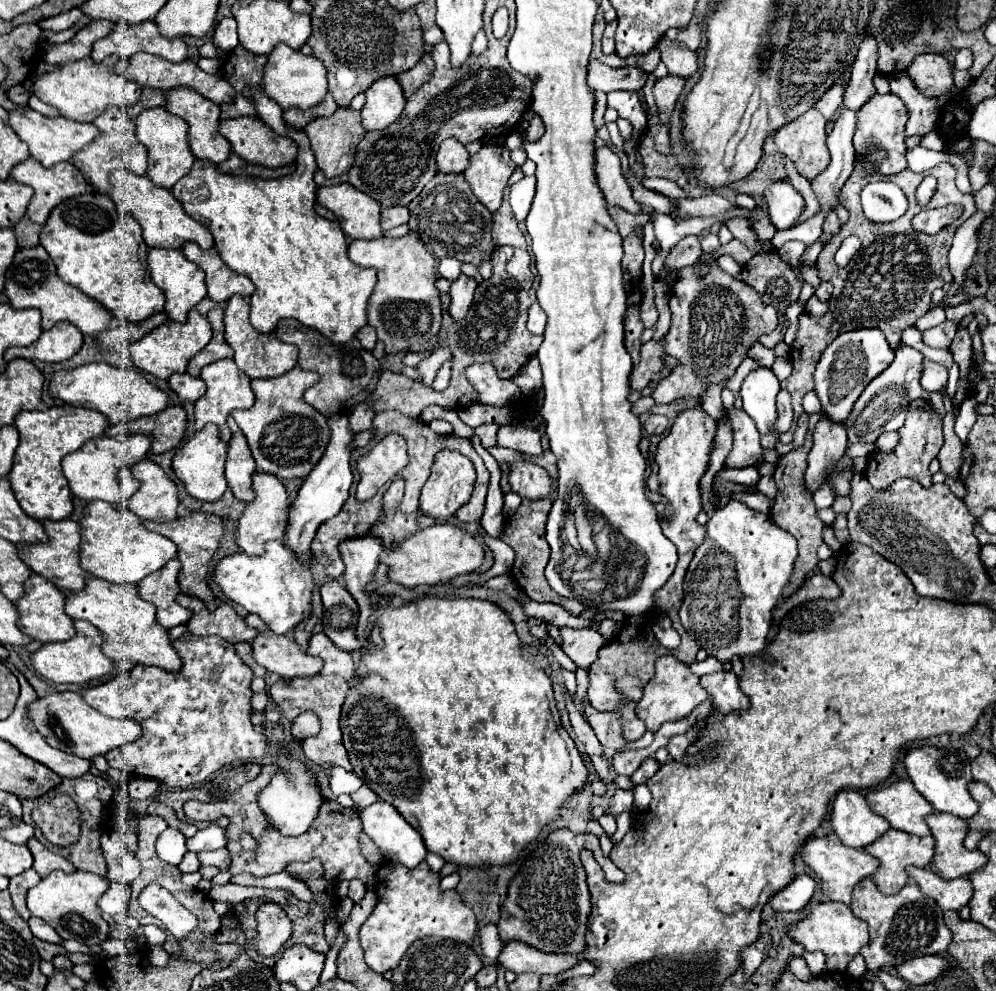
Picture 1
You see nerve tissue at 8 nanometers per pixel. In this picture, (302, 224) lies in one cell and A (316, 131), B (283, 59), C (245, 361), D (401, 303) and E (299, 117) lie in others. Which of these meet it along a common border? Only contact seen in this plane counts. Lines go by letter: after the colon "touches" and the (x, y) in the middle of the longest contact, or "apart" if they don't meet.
A: touches (311, 147)
B: touches (273, 99)
C: touches (251, 323)
D: touches (375, 275)
E: touches (289, 125)

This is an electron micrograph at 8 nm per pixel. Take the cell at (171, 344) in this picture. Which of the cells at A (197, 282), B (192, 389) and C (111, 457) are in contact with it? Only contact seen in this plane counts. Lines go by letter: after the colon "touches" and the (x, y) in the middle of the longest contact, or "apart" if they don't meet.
A: touches (181, 321)
B: touches (174, 373)
C: apart

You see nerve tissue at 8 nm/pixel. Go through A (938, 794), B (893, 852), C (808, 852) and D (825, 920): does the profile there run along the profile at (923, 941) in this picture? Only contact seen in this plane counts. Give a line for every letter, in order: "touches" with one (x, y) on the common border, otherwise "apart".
A: apart
B: touches (886, 893)
C: touches (856, 885)
D: touches (867, 925)

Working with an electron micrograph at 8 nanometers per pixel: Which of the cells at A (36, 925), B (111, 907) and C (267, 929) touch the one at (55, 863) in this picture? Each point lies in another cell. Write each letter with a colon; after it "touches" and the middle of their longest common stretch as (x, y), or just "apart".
A: apart
B: apart
C: apart

